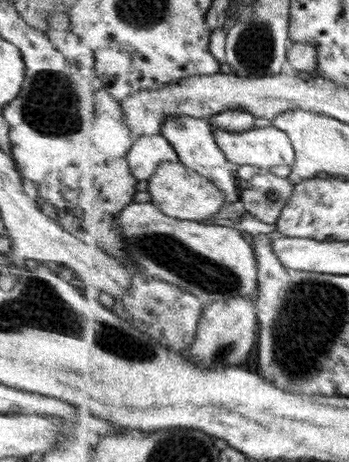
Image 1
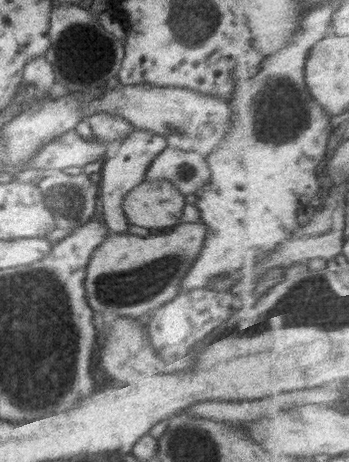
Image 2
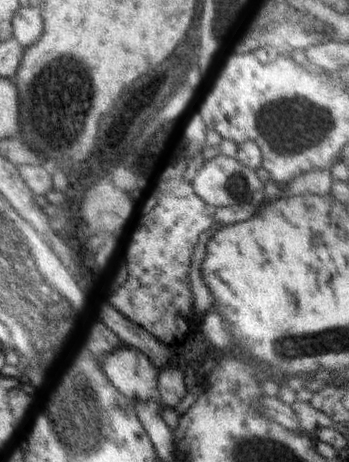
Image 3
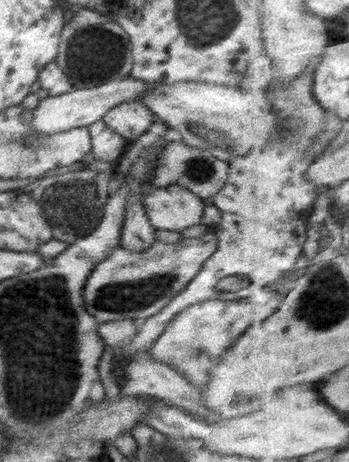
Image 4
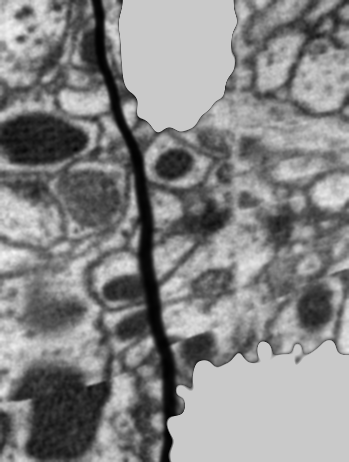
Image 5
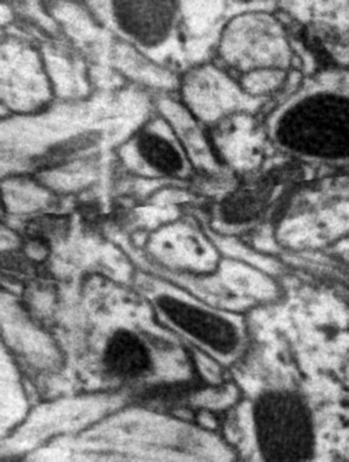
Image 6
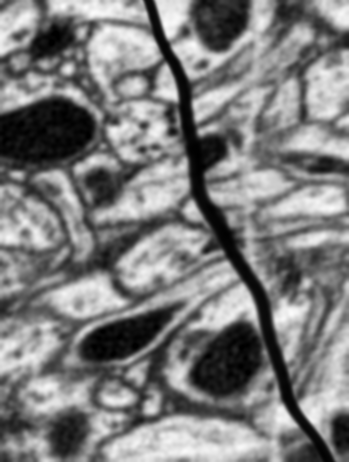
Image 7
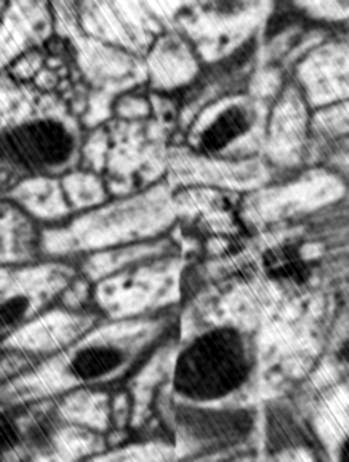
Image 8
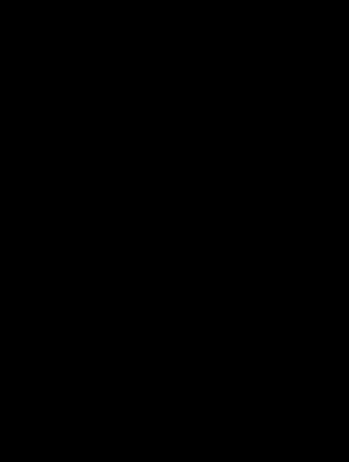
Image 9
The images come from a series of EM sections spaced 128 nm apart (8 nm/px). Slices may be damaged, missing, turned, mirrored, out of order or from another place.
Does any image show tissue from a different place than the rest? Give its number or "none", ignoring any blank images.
3

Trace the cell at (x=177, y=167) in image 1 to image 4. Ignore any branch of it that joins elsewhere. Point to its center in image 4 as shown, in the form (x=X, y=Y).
(x=173, y=208)

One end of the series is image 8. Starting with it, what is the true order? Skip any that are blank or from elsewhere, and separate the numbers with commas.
8, 7, 6, 5, 4, 2, 1

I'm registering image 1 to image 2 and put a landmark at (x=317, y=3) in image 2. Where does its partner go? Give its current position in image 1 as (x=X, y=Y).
(x=13, y=6)

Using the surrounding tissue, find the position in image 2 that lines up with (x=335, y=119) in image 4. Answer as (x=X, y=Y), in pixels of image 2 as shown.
(x=326, y=118)

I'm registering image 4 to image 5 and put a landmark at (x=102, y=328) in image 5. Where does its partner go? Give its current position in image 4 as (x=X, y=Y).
(x=88, y=338)

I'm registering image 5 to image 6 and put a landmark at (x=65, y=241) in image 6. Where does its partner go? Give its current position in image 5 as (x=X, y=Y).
(x=247, y=243)

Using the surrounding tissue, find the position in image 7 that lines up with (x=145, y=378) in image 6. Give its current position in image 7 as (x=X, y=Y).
(x=202, y=376)

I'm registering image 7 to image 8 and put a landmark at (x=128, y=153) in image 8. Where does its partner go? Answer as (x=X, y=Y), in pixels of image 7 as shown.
(x=144, y=131)

